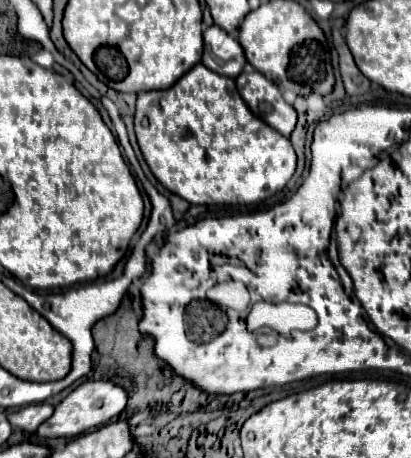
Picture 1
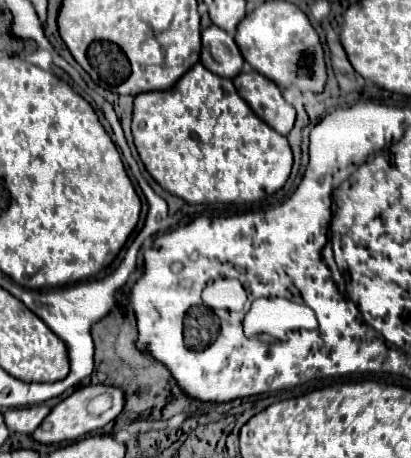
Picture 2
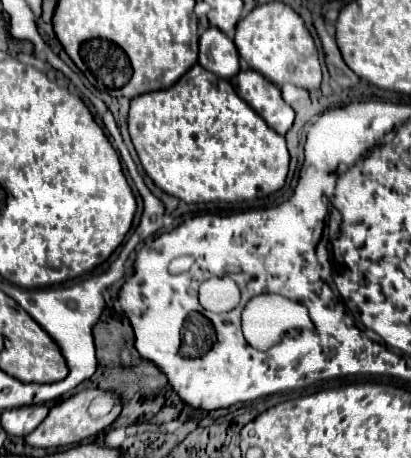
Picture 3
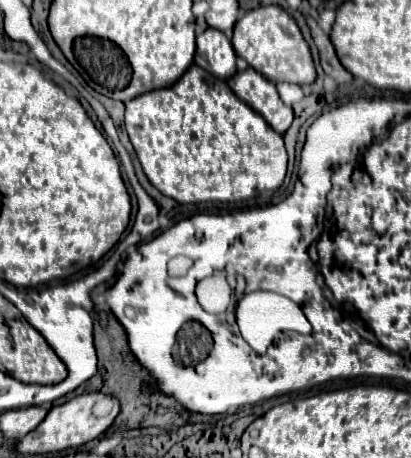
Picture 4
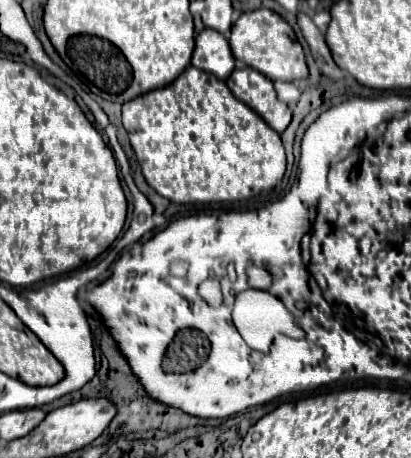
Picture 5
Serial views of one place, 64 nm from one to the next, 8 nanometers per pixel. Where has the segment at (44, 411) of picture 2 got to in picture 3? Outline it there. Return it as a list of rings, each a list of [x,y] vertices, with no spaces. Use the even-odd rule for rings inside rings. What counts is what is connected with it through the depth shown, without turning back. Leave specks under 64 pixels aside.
[[[24,406],[16,410],[4,410],[2,426],[10,436],[26,436],[46,418],[46,414],[46,406]]]

